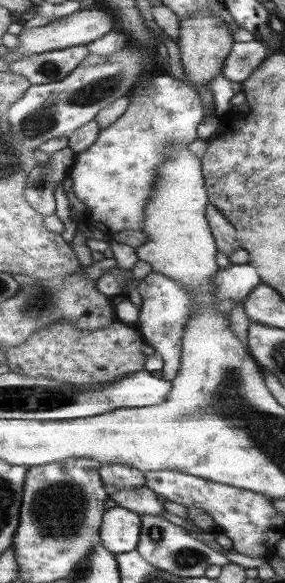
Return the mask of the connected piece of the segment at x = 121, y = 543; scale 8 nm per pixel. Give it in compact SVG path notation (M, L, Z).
M113 506L106 510L101 527L102 545L116 554L138 549L142 535L142 520L138 512Z

